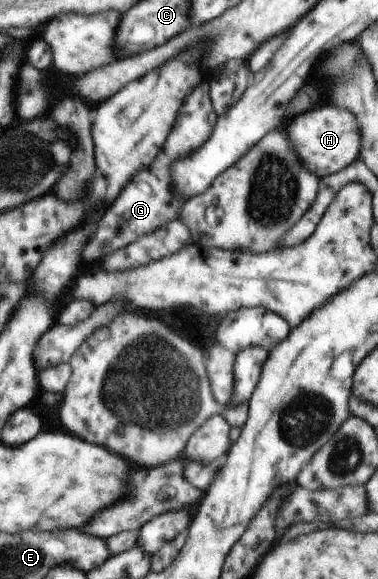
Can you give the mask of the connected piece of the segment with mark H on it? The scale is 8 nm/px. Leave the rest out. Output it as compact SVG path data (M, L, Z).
M328 105L308 110L290 120L286 134L305 167L319 178L345 170L362 154L362 126L357 116L344 107Z

